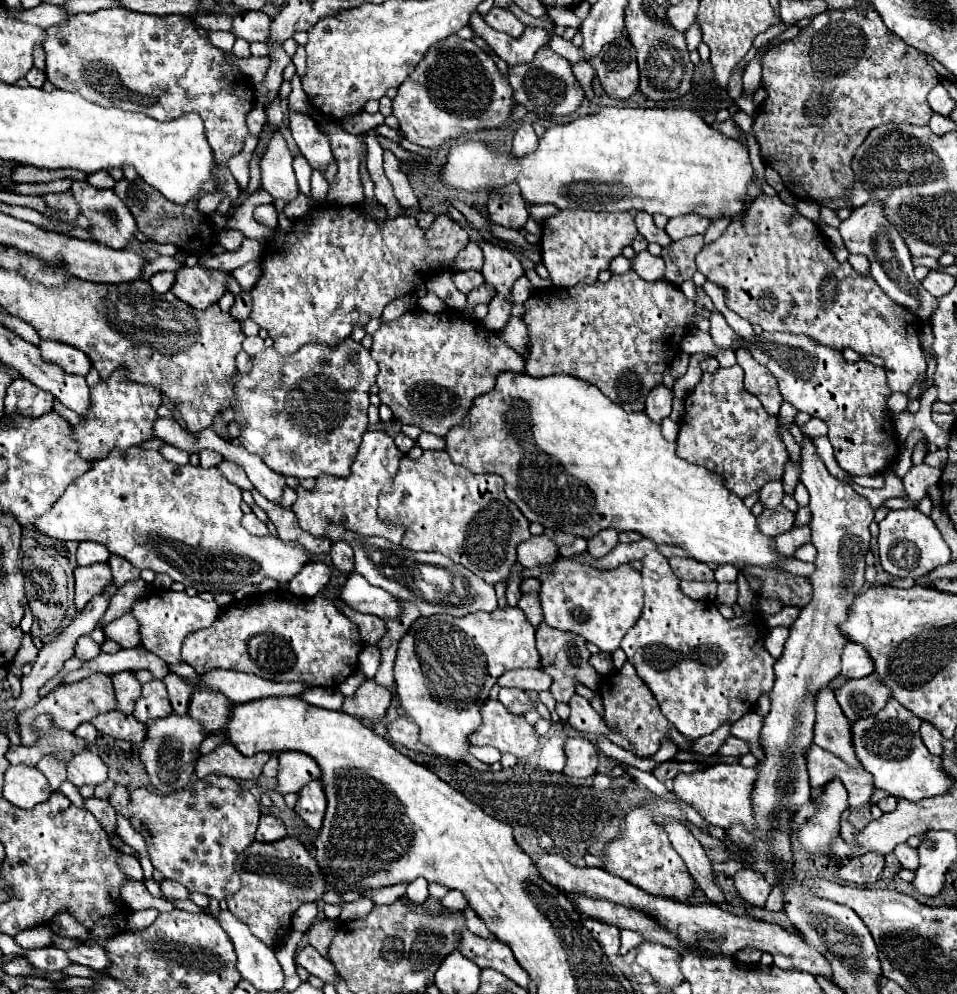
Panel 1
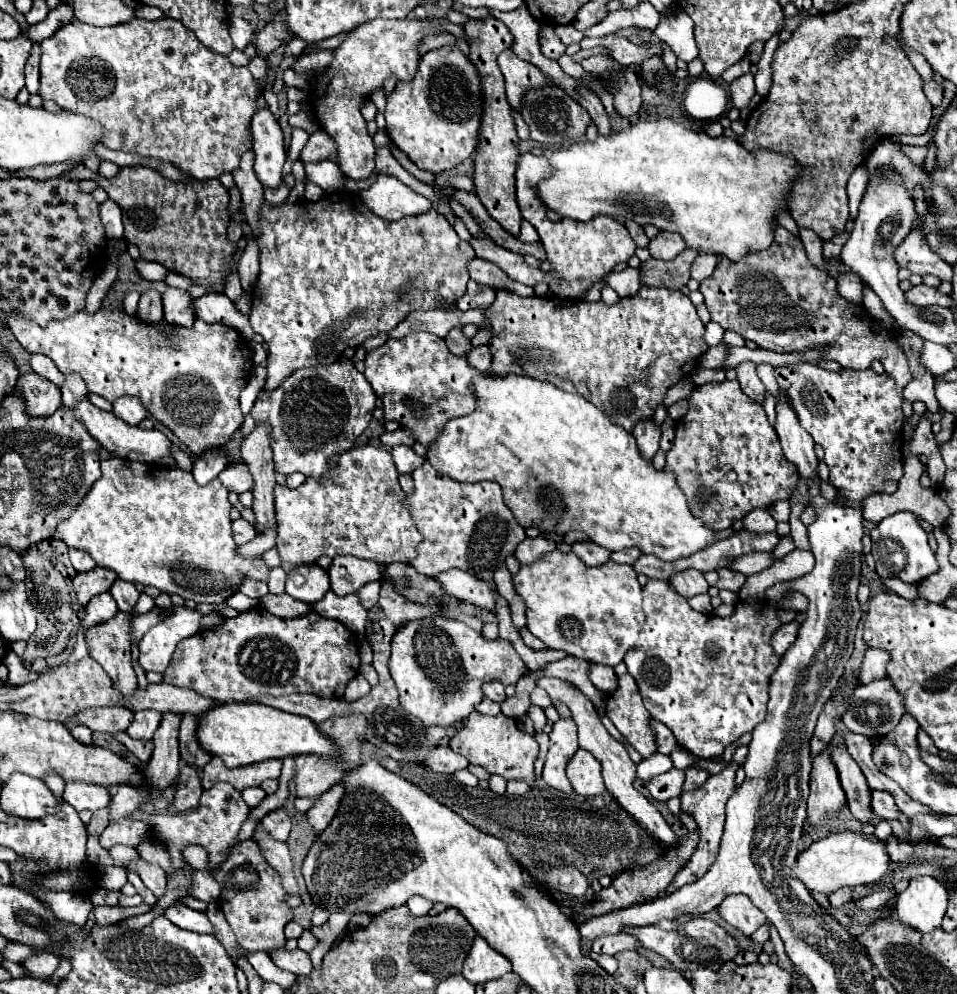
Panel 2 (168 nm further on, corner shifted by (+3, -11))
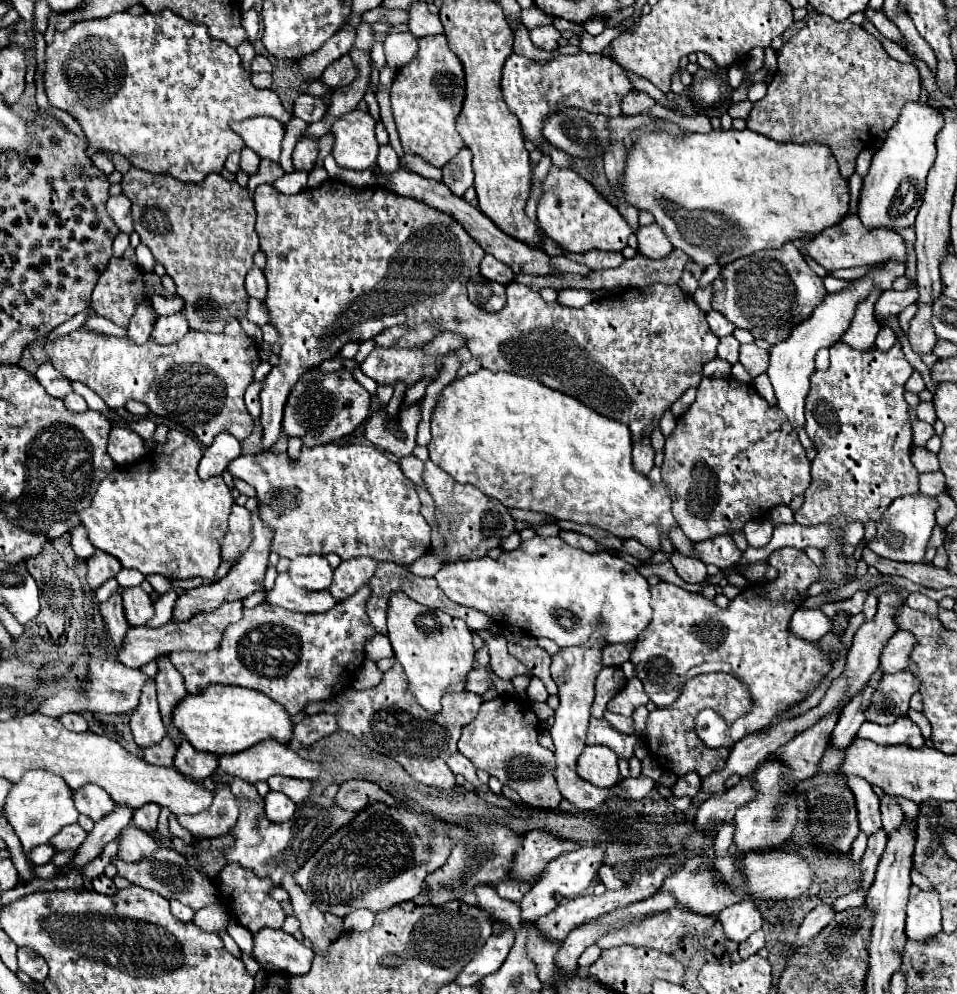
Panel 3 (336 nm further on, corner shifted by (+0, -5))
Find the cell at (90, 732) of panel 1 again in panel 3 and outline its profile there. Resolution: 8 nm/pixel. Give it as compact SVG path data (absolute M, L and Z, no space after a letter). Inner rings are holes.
M65 713L65 715L61 715L59 721L61 721L63 727L67 727L69 731L77 731L77 733L87 731L87 721L85 721L81 715L77 715L77 713Z

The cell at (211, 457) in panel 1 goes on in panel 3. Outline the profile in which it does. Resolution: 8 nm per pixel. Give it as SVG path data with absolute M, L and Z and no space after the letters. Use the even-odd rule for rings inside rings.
M221 433L215 437L213 445L205 449L203 459L199 463L199 477L209 479L213 475L221 475L225 467L241 455L241 443L231 437L231 433Z

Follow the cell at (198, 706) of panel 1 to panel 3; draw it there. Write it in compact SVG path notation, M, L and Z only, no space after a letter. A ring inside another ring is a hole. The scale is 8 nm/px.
M183 739L179 743L179 749L177 749L177 755L175 755L175 769L185 775L185 777L191 777L191 779L207 779L215 773L217 769L217 755L213 753L199 753L195 751L187 739Z

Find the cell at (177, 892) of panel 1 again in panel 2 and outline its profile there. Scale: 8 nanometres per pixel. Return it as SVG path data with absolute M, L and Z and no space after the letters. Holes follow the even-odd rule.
M136 859L128 865L128 869L136 871L144 885L160 899L166 893L166 873L158 865L150 865L144 859Z

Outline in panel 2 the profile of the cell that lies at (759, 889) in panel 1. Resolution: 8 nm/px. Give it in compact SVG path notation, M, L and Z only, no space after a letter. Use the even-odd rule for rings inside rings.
M728 895L718 907L722 919L732 927L740 929L744 935L752 935L764 921L764 913L750 901L748 895Z

